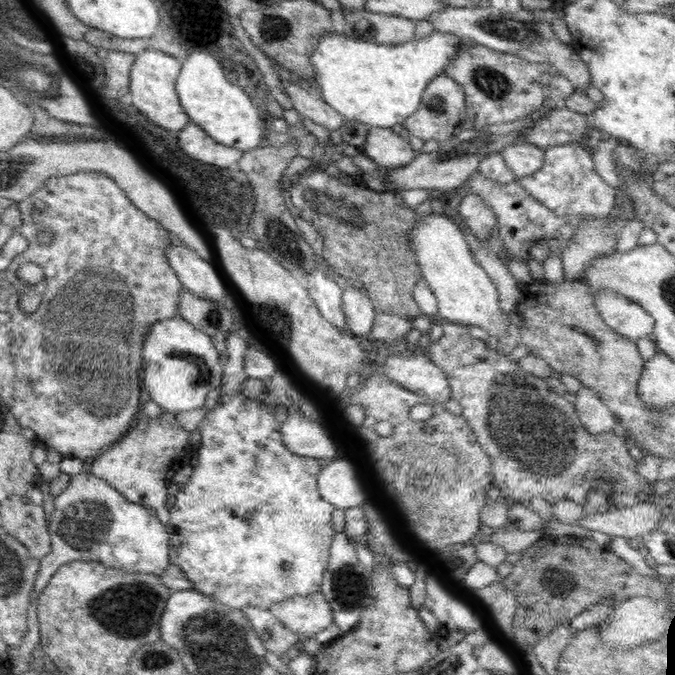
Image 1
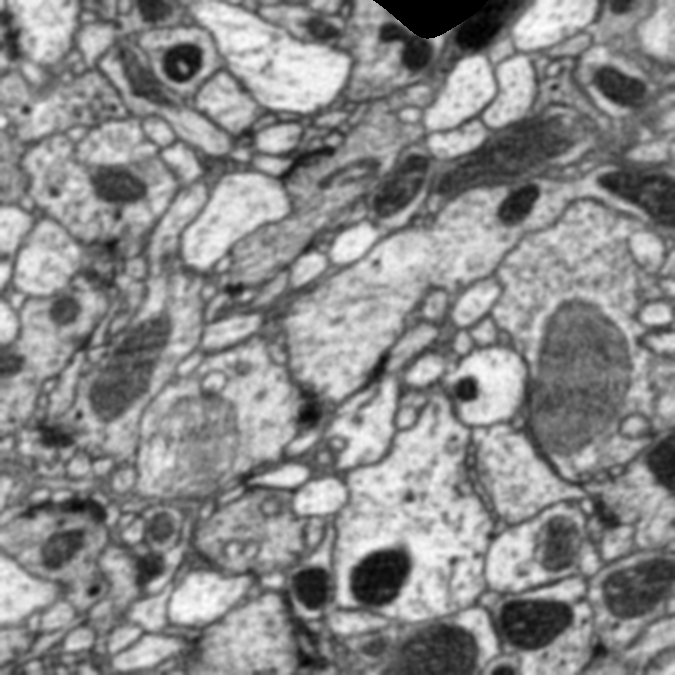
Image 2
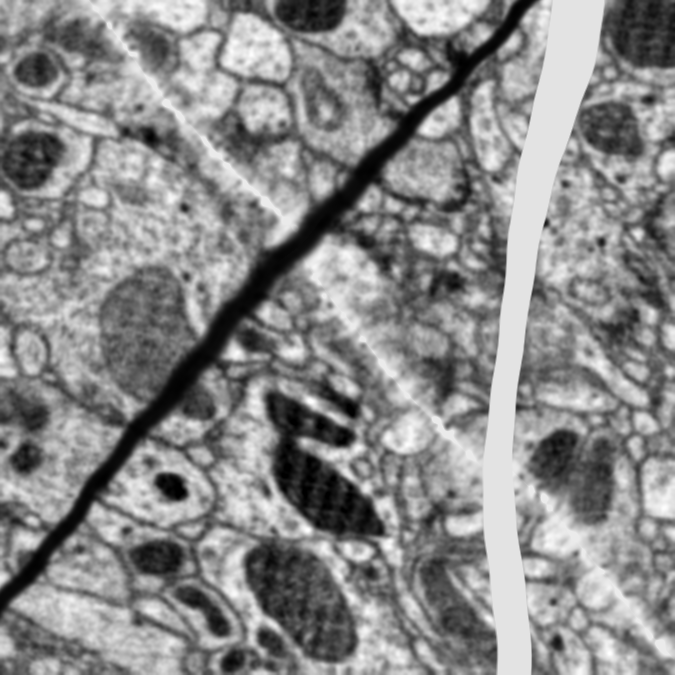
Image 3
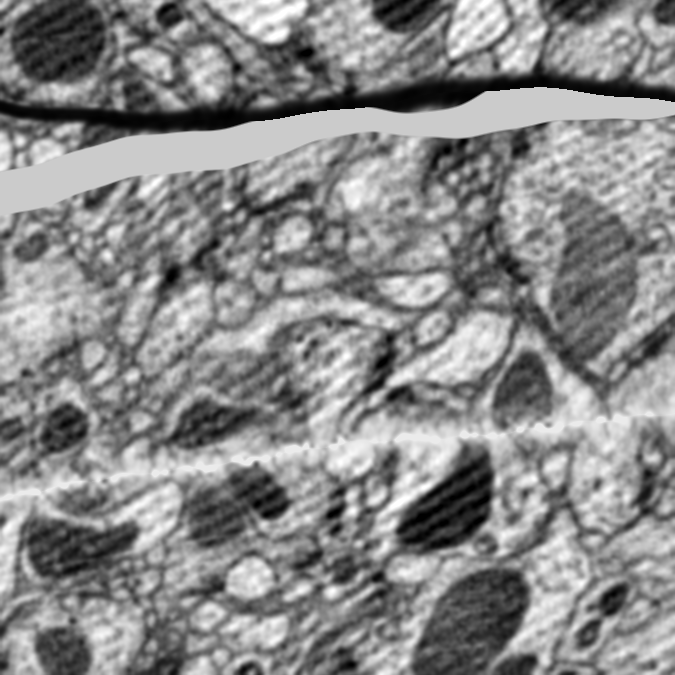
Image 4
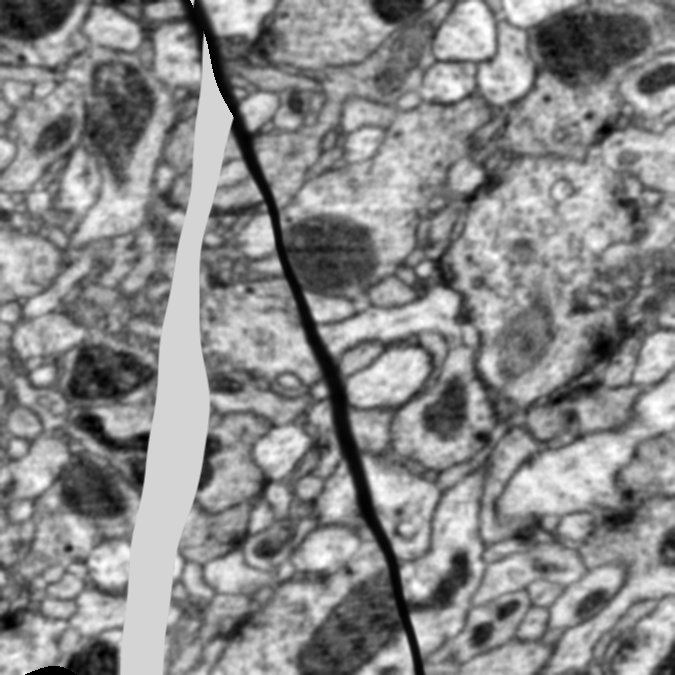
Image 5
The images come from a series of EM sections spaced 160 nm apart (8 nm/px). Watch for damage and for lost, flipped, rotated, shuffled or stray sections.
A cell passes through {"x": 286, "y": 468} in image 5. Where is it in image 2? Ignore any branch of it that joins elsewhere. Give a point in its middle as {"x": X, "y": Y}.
{"x": 321, "y": 498}

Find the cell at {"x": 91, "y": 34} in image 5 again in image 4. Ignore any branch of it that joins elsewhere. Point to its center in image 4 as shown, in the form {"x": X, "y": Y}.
{"x": 153, "y": 61}

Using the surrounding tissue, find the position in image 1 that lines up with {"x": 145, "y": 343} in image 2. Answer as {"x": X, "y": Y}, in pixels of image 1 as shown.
{"x": 503, "y": 379}

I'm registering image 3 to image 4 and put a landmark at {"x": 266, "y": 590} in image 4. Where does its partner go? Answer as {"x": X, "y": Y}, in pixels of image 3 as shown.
{"x": 536, "y": 566}

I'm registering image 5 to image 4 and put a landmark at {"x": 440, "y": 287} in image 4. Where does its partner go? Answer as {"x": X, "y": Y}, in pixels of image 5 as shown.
{"x": 379, "y": 307}

